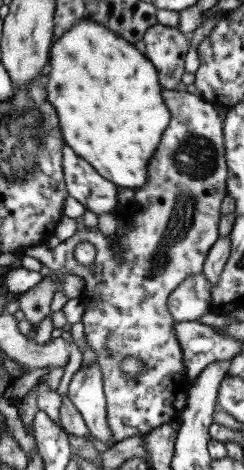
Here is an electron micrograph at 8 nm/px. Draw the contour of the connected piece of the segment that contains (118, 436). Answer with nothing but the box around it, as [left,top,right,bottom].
[16,88,227,441]

